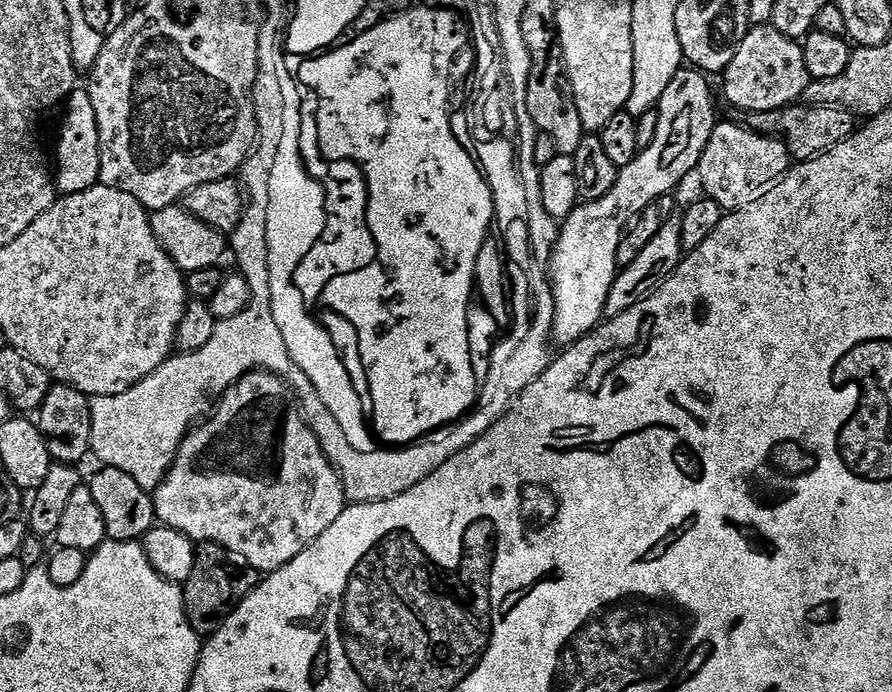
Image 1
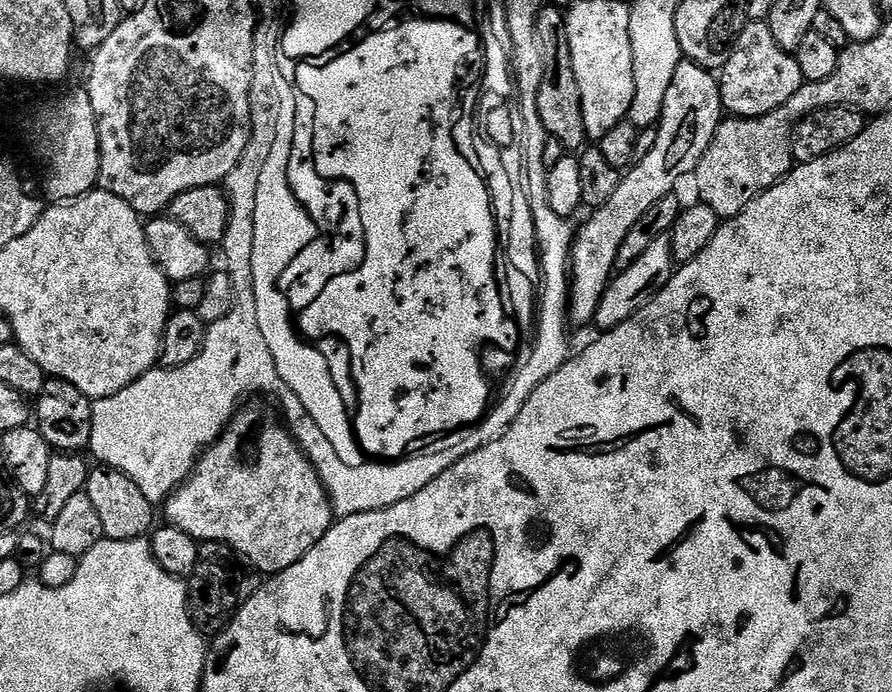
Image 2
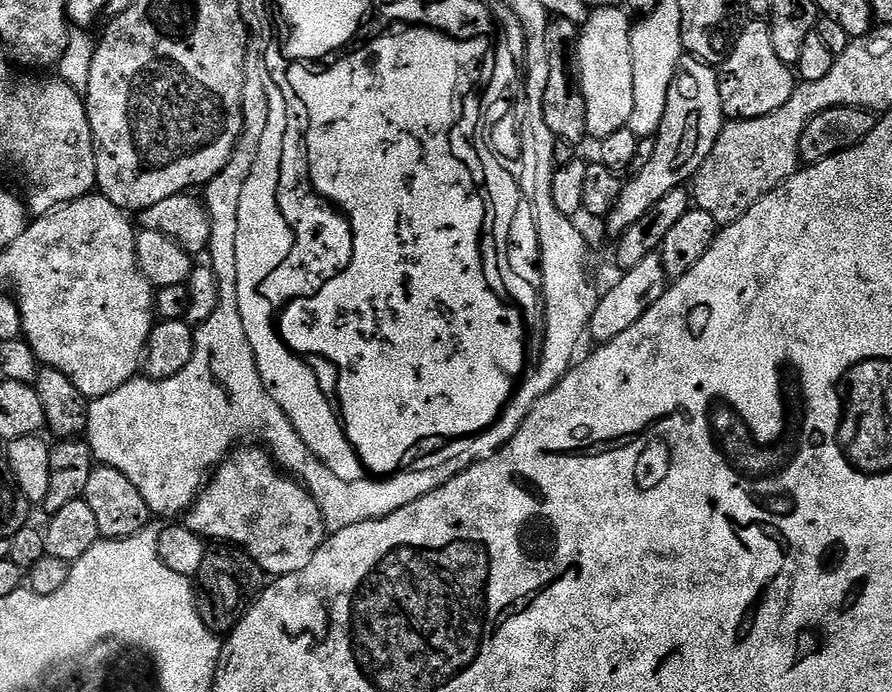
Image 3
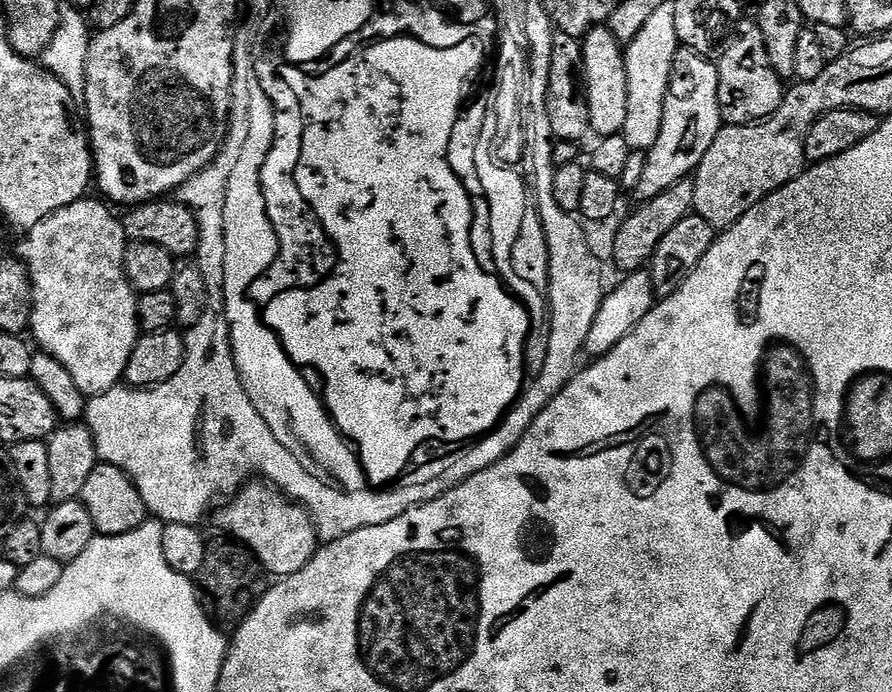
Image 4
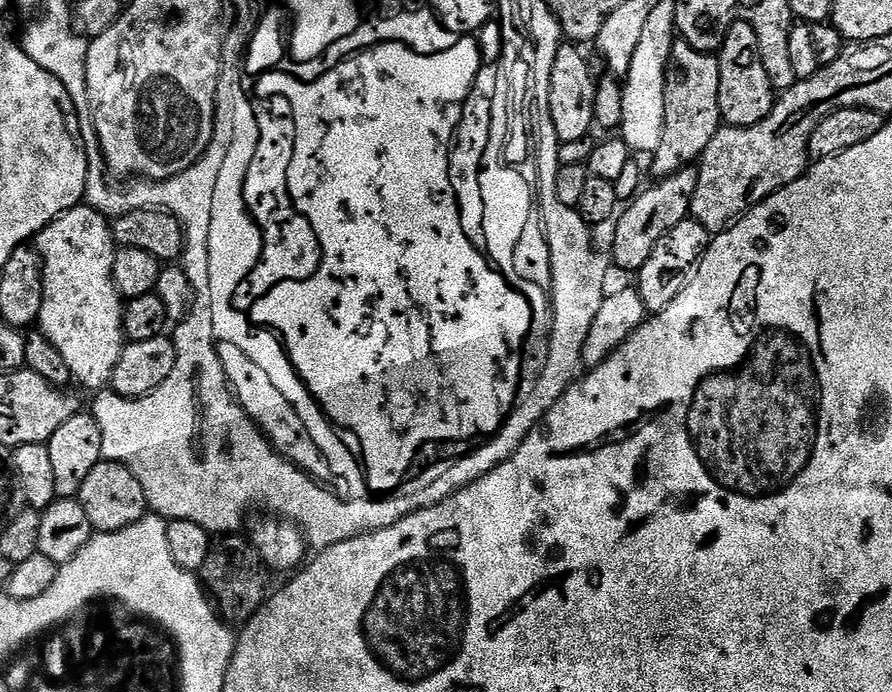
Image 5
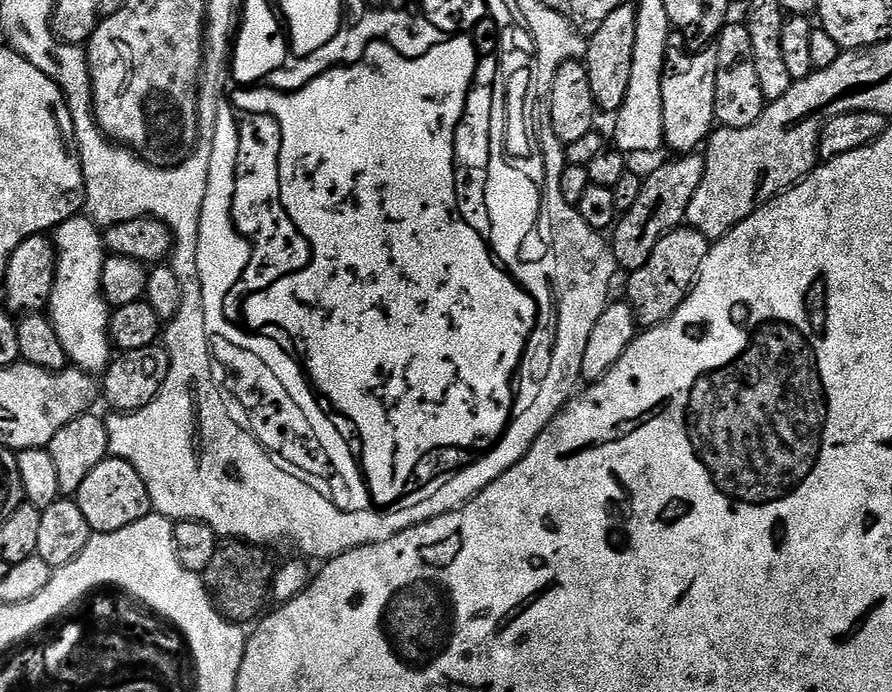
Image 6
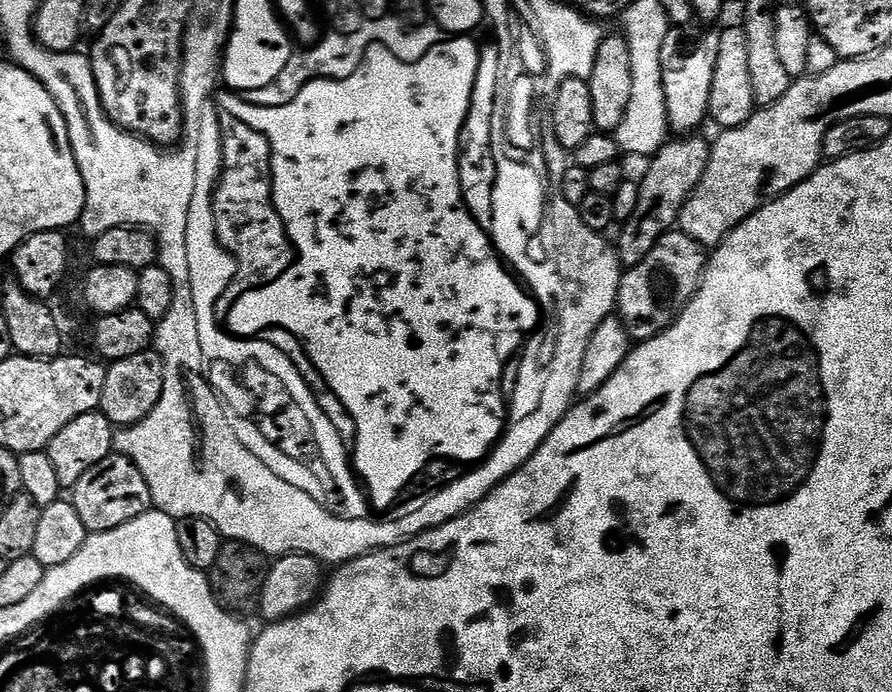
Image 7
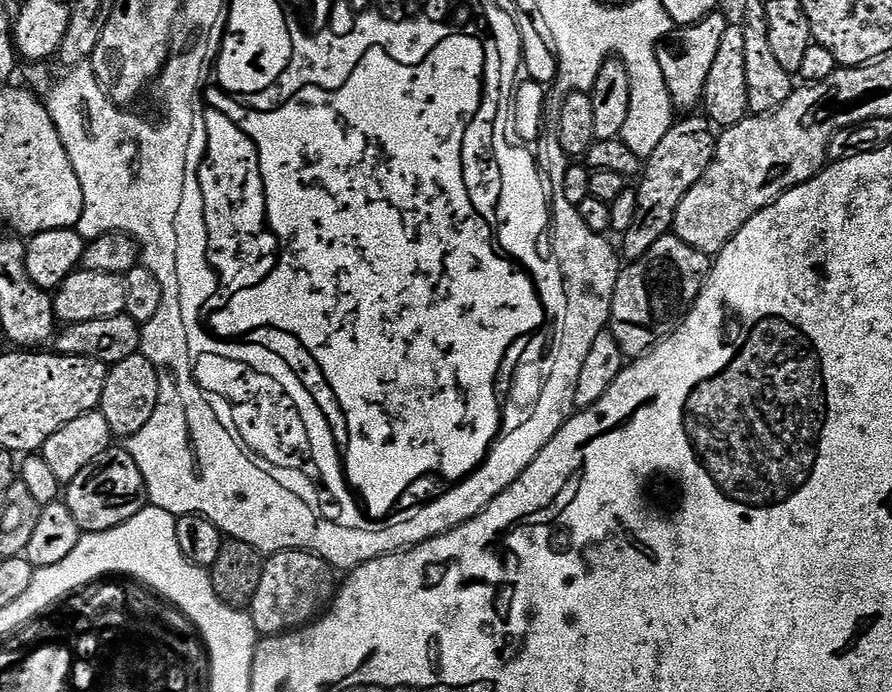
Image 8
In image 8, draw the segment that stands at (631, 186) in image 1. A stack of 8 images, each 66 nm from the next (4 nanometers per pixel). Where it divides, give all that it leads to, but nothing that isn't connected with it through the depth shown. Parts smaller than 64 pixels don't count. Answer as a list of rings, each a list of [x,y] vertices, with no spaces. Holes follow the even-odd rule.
[[[720,10],[711,12],[696,24],[677,27],[670,38],[656,45],[658,66],[662,66],[662,78],[666,78],[666,90],[670,90],[673,109],[692,110],[695,109],[692,108],[695,104],[697,107],[703,101],[710,66],[714,66],[718,45],[722,43],[722,37],[726,35],[730,23],[729,17],[724,17],[722,12]]]

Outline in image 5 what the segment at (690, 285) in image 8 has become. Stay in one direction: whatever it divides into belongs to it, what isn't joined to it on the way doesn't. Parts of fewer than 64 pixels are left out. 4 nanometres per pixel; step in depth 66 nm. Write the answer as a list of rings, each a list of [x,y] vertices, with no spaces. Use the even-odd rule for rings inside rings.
[[[689,218],[678,222],[678,226],[674,226],[674,230],[670,230],[670,234],[666,234],[666,238],[654,246],[654,254],[650,254],[646,266],[642,266],[638,273],[638,291],[644,299],[645,313],[655,314],[666,310],[666,306],[670,306],[670,302],[682,294],[684,287],[692,283],[700,259],[712,245],[712,237],[713,233],[708,232],[702,222]]]

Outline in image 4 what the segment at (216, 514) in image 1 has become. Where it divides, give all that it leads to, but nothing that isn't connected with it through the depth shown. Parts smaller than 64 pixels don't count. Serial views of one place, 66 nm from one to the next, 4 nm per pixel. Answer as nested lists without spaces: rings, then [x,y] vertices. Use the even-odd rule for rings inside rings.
[[[249,482],[227,501],[216,516],[221,533],[245,544],[262,562],[265,572],[276,578],[298,574],[318,547],[316,523],[303,505],[290,500],[267,482]]]

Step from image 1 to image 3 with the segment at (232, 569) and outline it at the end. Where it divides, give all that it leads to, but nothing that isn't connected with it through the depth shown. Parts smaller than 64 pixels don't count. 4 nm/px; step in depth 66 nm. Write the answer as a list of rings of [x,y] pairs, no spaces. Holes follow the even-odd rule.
[[[216,542],[205,551],[202,558],[202,570],[194,577],[196,608],[200,611],[202,622],[217,636],[227,637],[235,630],[238,622],[248,613],[256,599],[266,587],[266,573],[260,569],[258,562],[250,558],[241,548],[234,544]]]

